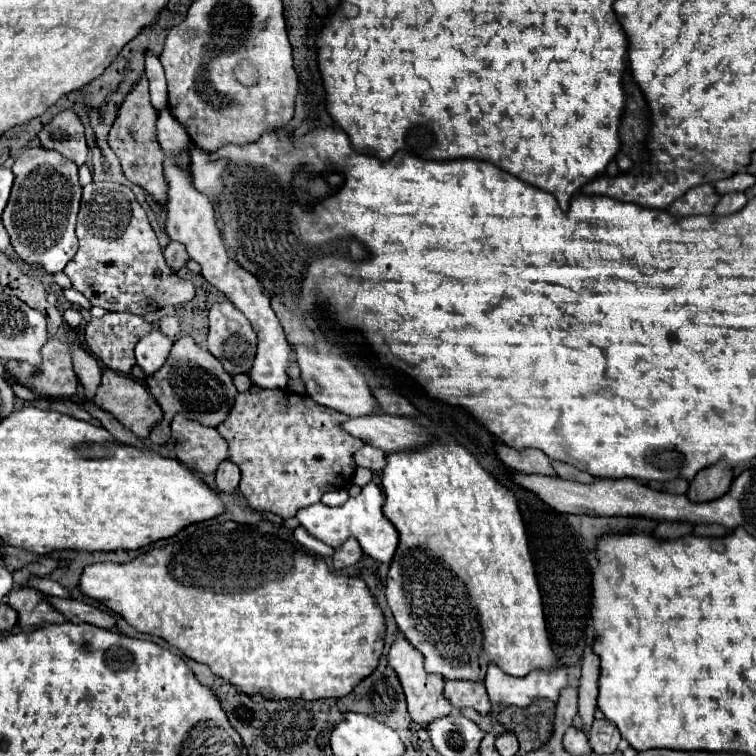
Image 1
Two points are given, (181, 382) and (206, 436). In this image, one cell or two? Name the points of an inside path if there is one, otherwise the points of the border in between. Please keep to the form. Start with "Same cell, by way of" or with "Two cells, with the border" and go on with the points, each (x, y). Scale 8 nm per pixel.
Two cells, with the border (165, 445), (171, 435), (170, 423), (174, 415), (178, 413), (183, 413), (188, 419), (193, 419), (195, 422), (201, 423), (206, 427), (216, 428)

